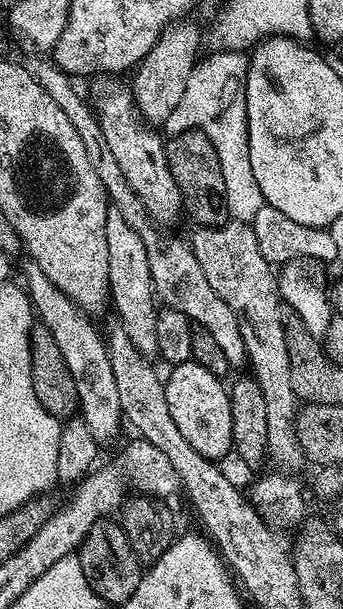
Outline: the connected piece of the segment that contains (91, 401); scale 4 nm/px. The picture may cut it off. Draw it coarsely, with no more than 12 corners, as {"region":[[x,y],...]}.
{"region":[[33,262],[25,289],[107,446],[123,417],[106,339]]}

